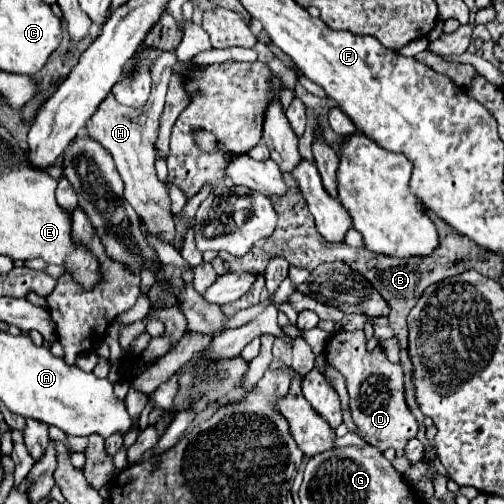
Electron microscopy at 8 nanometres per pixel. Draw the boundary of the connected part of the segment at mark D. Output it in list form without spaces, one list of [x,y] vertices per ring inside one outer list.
[[[335,330],[325,348],[325,358],[347,380],[351,398],[351,416],[357,424],[361,438],[381,452],[387,448],[403,450],[405,444],[417,436],[419,422],[405,402],[405,382],[401,362],[391,362],[383,346],[367,350],[367,338],[363,330]]]

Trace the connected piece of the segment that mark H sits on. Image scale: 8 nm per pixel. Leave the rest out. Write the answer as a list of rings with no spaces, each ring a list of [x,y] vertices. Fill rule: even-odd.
[[[163,52],[153,68],[151,68],[151,78],[153,78],[153,88],[151,96],[145,104],[145,108],[129,108],[119,104],[111,94],[99,104],[97,112],[89,118],[87,122],[87,132],[93,140],[97,140],[113,158],[115,168],[125,184],[125,200],[133,206],[133,210],[139,214],[139,218],[147,224],[147,230],[157,234],[161,240],[171,242],[175,224],[171,220],[169,212],[169,196],[165,184],[157,178],[155,174],[155,152],[153,152],[153,142],[157,138],[157,128],[159,128],[159,116],[163,112],[165,104],[165,92],[169,78],[173,74],[173,64],[177,62],[175,52]]]

